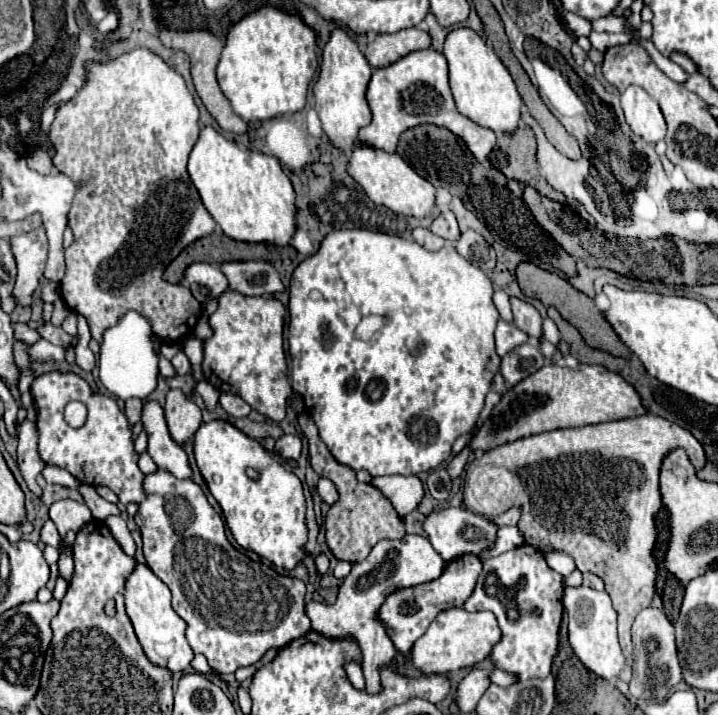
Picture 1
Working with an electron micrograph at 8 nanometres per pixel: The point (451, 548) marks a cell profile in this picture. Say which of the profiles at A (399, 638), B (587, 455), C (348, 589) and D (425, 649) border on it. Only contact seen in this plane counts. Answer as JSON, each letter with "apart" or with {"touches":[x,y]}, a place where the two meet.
{"A":{"touches":[464,555]},"B":{"touches":[478,513]},"C":{"touches":[435,549]},"D":"apart"}

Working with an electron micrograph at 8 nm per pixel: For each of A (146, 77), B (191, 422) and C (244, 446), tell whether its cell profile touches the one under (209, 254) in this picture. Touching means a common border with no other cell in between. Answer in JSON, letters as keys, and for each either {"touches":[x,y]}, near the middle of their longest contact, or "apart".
{"A":{"touches":[179,254]},"B":"apart","C":"apart"}

